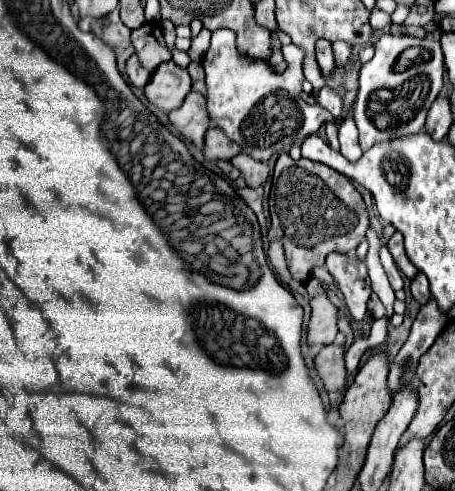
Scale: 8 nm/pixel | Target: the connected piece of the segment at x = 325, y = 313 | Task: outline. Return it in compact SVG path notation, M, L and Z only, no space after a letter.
M319 281L317 287L307 285L309 297L317 297L319 301L311 301L311 321L307 329L307 343L309 345L329 345L335 341L337 329L337 307L329 301L323 283Z

